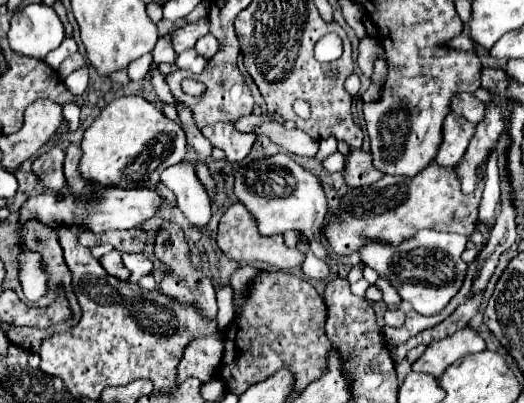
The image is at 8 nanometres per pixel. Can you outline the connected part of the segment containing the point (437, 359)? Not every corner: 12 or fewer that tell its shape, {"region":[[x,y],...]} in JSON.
{"region":[[473,328],[429,344],[413,372],[433,378],[453,362],[483,350]]}

